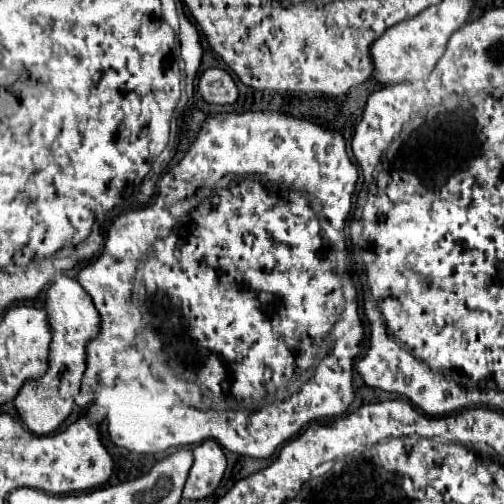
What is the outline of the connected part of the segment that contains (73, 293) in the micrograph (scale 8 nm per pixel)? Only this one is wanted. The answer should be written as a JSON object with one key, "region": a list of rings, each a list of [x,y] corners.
{"region":[[[63,275],[53,281],[45,295],[45,311],[47,321],[53,331],[51,345],[49,345],[49,369],[43,377],[27,381],[13,405],[19,413],[19,419],[31,429],[35,435],[49,435],[71,415],[73,399],[79,393],[81,377],[85,373],[85,345],[89,339],[97,337],[99,333],[99,313],[87,295],[87,291],[71,277]]]}

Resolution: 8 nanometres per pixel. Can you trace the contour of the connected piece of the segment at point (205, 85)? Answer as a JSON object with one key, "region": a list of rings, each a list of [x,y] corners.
{"region":[[[219,67],[207,69],[199,83],[197,83],[199,95],[213,105],[231,105],[237,101],[237,87],[231,75]]]}

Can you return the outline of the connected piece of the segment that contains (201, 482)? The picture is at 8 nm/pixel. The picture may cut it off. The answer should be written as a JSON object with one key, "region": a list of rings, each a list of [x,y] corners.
{"region":[[[203,441],[201,445],[193,447],[193,467],[189,471],[187,483],[183,487],[185,499],[203,499],[211,495],[217,485],[221,483],[221,477],[225,473],[227,461],[225,453],[219,447],[217,441]]]}

